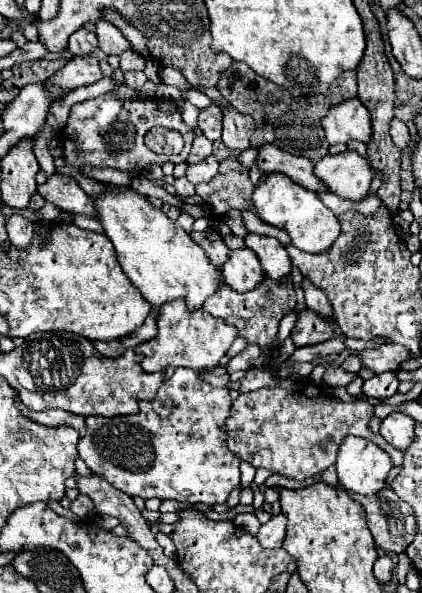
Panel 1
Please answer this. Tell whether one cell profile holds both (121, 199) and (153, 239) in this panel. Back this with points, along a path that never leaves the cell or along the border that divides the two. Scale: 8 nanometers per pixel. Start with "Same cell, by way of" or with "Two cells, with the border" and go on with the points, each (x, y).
Same cell, by way of (142, 235)

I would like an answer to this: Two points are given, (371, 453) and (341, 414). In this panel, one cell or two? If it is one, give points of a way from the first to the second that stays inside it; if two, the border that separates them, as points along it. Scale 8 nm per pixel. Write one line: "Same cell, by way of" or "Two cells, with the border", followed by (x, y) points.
Two cells, with the border (335, 465), (337, 451), (339, 450), (340, 444), (344, 441), (344, 438), (348, 437), (349, 435), (356, 435), (357, 437), (359, 437)

